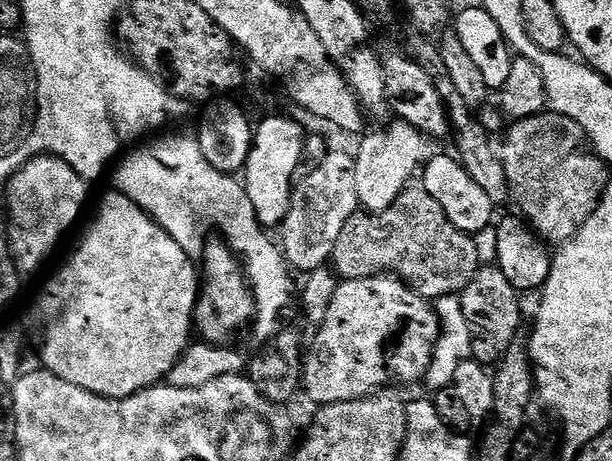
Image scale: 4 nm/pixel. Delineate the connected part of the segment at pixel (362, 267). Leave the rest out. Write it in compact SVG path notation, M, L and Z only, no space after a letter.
M410 186L382 212L358 210L351 218L347 218L347 222L343 222L339 242L335 242L331 267L341 280L392 274L405 281L426 300L435 302L440 296L456 296L464 292L465 287L483 267L481 252L473 240L476 239L470 233L459 230L459 226L455 226L455 222L447 218L443 206L439 206L439 202L435 202L435 198L431 198L431 194L425 191L424 187Z

